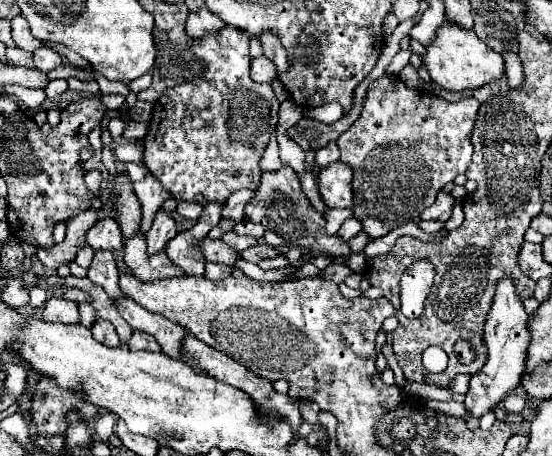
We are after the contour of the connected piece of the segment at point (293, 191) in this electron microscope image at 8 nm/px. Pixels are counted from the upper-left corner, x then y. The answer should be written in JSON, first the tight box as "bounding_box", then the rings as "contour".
{"bounding_box":[245,165,351,259],"contour":[[[287,165],[283,169],[279,169],[279,171],[263,173],[257,197],[245,207],[245,215],[247,215],[249,221],[261,223],[267,231],[275,231],[277,235],[281,235],[287,247],[303,249],[303,243],[309,243],[307,249],[311,253],[315,253],[315,255],[323,253],[323,255],[327,255],[331,259],[347,257],[351,253],[351,249],[349,249],[349,245],[345,241],[341,241],[335,235],[327,235],[325,217],[311,207],[309,199],[301,191],[301,183],[299,183],[297,175],[293,175],[293,169],[287,167]]]}

